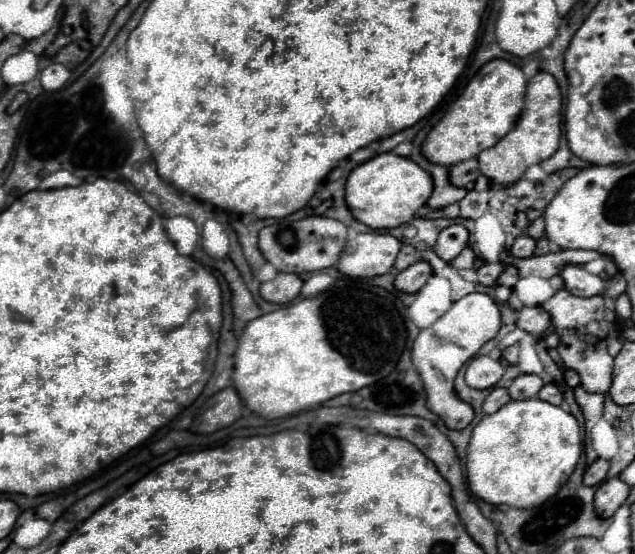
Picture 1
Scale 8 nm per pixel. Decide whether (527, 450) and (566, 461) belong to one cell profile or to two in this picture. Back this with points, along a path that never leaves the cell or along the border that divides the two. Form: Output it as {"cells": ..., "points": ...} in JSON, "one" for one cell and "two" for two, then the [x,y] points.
{"cells":"one","points":[[567,458]]}

